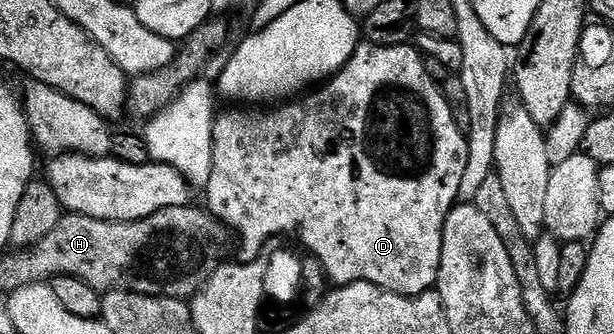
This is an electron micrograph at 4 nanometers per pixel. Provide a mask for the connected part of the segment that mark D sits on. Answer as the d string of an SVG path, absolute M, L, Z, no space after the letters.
M360 44L333 78L297 100L287 101L277 108L226 109L230 110L224 111L223 114L221 111L214 120L212 176L204 188L207 202L205 205L213 217L236 235L237 241L238 238L242 241L242 247L237 254L241 261L255 261L261 255L258 253L265 248L269 238L287 234L290 238L299 238L302 241L303 248L307 250L305 253L319 262L323 275L327 279L330 277L335 287L351 286L353 282L371 282L373 286L380 287L388 294L399 294L409 298L437 287L442 255L442 229L446 217L459 201L460 180L464 176L464 167L468 164L468 144L467 137L461 134L457 126L453 110L439 83L434 82L429 75L423 55L413 45Z

